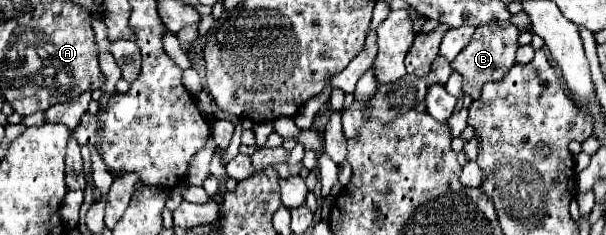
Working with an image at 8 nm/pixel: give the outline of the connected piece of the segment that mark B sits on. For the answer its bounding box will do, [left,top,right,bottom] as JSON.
[453,22,519,100]

